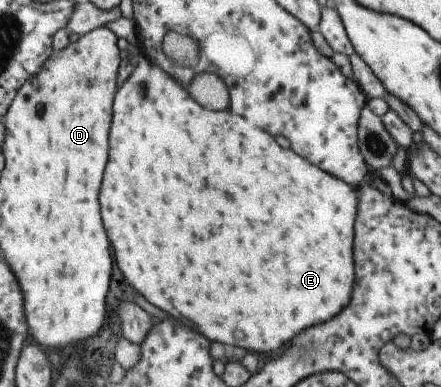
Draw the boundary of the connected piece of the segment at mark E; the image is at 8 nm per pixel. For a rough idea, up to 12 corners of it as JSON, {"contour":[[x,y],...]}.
{"contour":[[140,54],[98,191],[126,283],[276,351],[348,305],[356,189]]}

